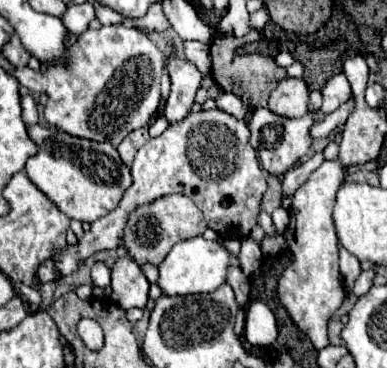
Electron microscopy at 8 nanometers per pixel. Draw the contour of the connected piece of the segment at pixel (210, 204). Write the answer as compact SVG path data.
M221 109L189 113L183 121L169 125L159 137L149 139L137 151L131 175L133 183L117 209L91 223L91 231L85 233L83 241L73 247L69 245L61 257L53 257L59 277L73 273L89 255L103 249L115 249L131 207L149 203L159 195L187 195L203 211L207 225L221 237L247 237L257 223L261 195L267 189L263 171L257 163L257 153L249 143L247 123Z

